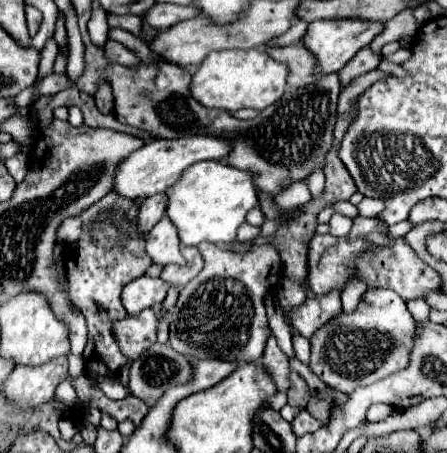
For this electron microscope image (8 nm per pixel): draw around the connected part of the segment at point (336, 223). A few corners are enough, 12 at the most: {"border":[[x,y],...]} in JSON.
{"border":[[333,214],[329,223],[329,234],[335,237],[347,235],[351,219]]}

